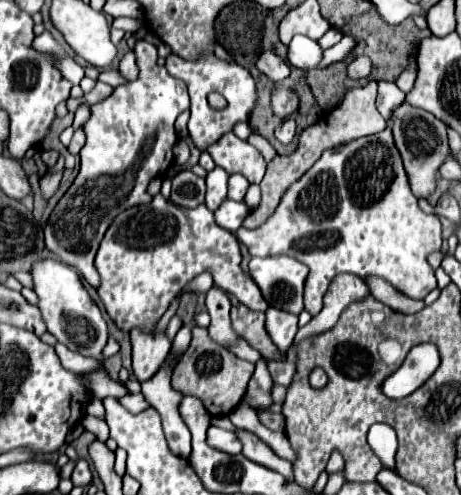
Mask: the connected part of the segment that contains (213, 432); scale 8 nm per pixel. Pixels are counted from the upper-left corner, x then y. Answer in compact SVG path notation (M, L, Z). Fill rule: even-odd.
M209 426L207 442L209 442L209 446L213 446L221 452L227 452L227 454L239 454L243 450L241 440L237 440L237 436L233 432L217 428L217 426Z

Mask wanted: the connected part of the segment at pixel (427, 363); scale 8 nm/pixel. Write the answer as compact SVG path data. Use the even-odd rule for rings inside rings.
M417 344L397 372L387 376L381 392L391 400L401 400L413 394L439 366L439 352L435 344Z

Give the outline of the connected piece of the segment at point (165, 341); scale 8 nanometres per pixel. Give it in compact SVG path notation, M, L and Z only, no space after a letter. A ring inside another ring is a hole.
M131 330L131 344L133 344L133 374L139 378L139 382L149 380L165 362L171 350L171 340L165 336L163 330Z

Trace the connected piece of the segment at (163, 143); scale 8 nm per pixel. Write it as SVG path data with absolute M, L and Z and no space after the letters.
M139 40L133 52L141 70L139 78L117 86L107 100L91 106L91 116L83 124L87 142L81 150L81 170L45 226L47 248L61 262L77 268L93 288L101 284L93 260L109 224L119 212L151 200L147 184L171 168L171 148L177 142L173 124L189 108L185 84L157 64L157 48Z

